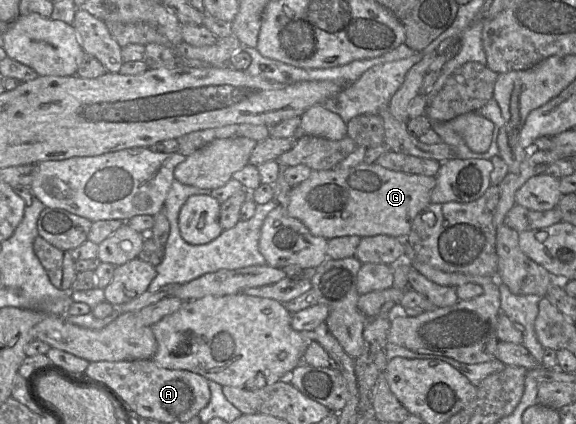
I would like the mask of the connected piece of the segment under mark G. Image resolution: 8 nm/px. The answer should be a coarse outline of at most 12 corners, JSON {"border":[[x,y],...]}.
{"border":[[313,171],[287,213],[328,240],[404,239],[434,176]]}

